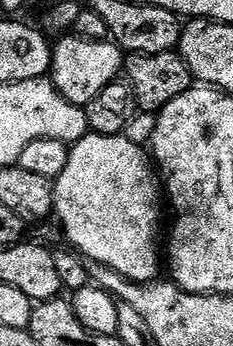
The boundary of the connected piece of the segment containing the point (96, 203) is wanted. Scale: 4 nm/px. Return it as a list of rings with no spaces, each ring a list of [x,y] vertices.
[[[122,133],[119,135],[95,135],[88,134],[77,140],[69,149],[69,157],[67,159],[67,169],[63,169],[63,173],[55,180],[53,188],[53,206],[55,208],[56,218],[61,218],[61,223],[65,226],[65,235],[70,239],[72,246],[86,260],[102,263],[111,269],[115,269],[123,277],[127,277],[136,283],[151,283],[158,278],[157,270],[162,270],[163,255],[157,252],[157,234],[161,231],[161,203],[163,207],[163,183],[159,178],[158,172],[155,170],[154,164],[151,162],[150,156],[147,154],[146,148],[139,144],[135,144]]]

